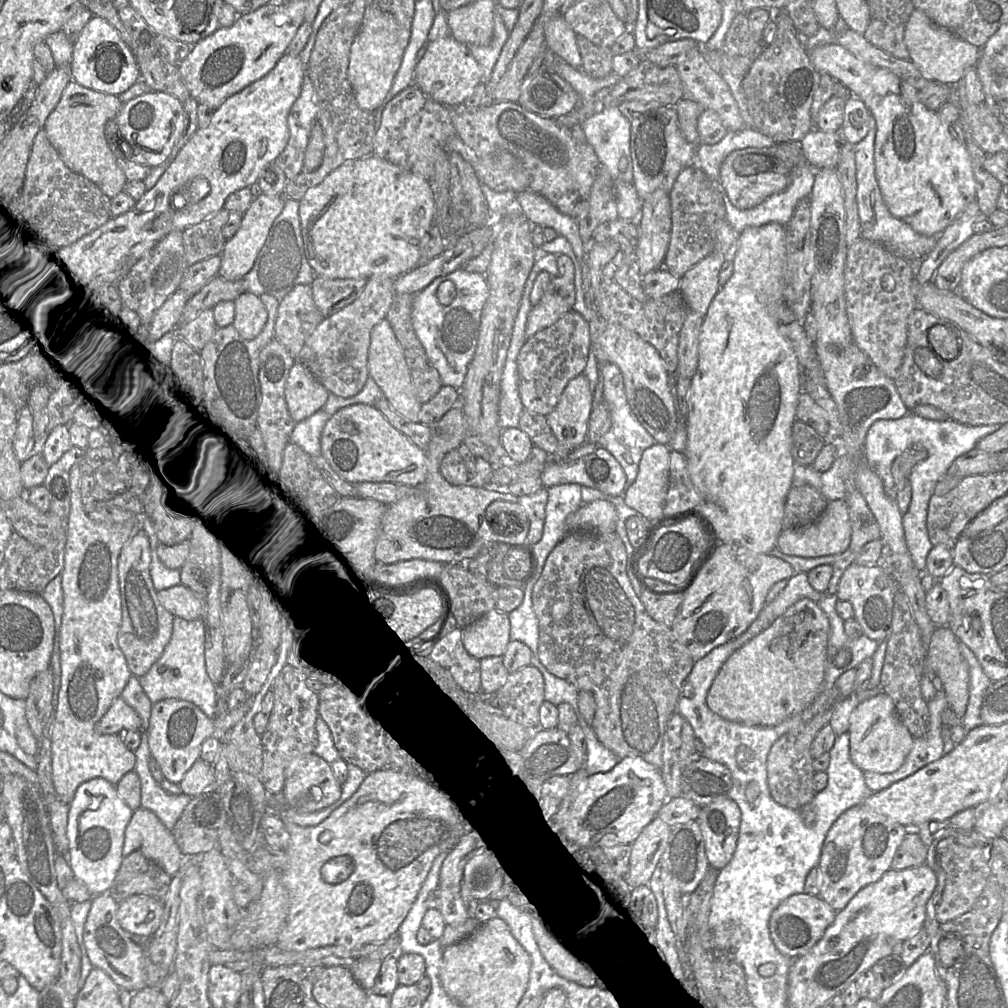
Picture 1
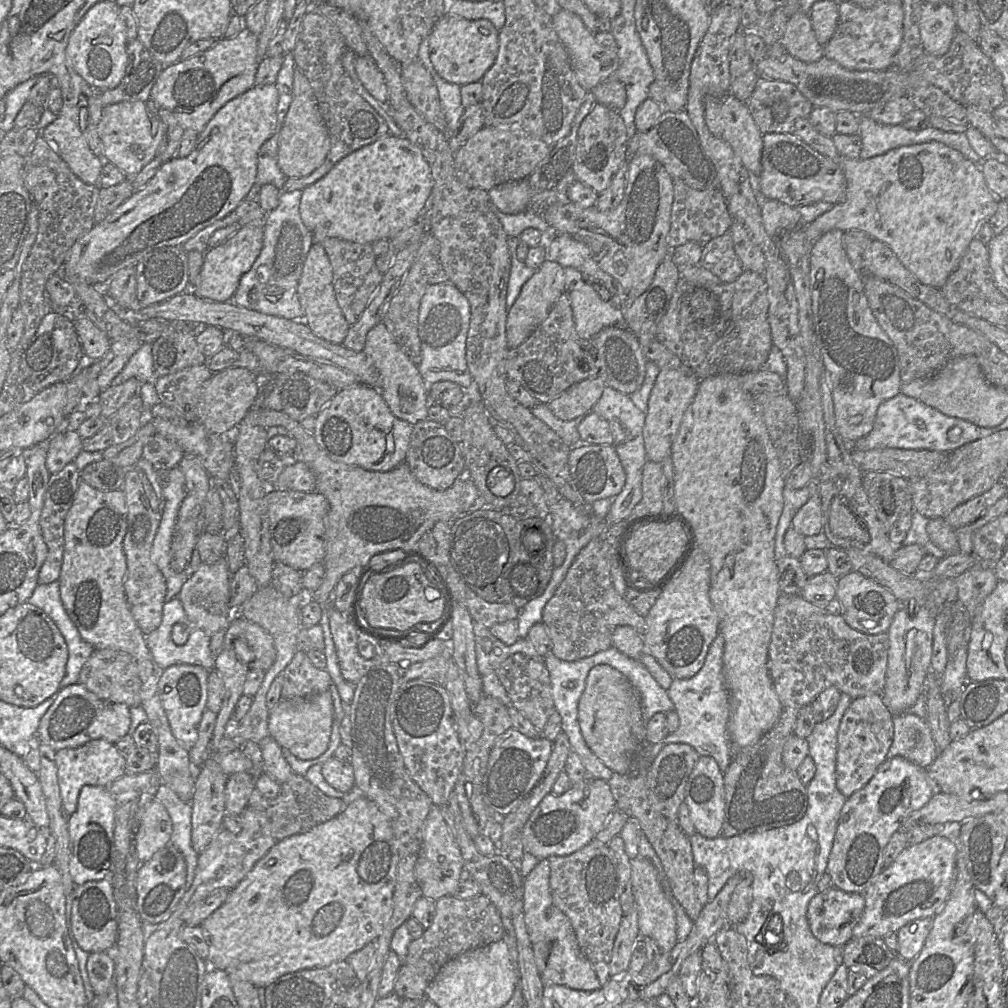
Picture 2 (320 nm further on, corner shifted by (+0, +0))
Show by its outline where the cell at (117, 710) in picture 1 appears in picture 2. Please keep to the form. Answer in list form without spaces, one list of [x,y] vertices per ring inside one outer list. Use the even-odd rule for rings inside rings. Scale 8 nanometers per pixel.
[[[77,683],[57,692],[53,704],[40,721],[37,738],[55,751],[64,748],[77,748],[95,739],[115,744],[127,735],[130,724],[131,718],[127,705],[102,700]]]

